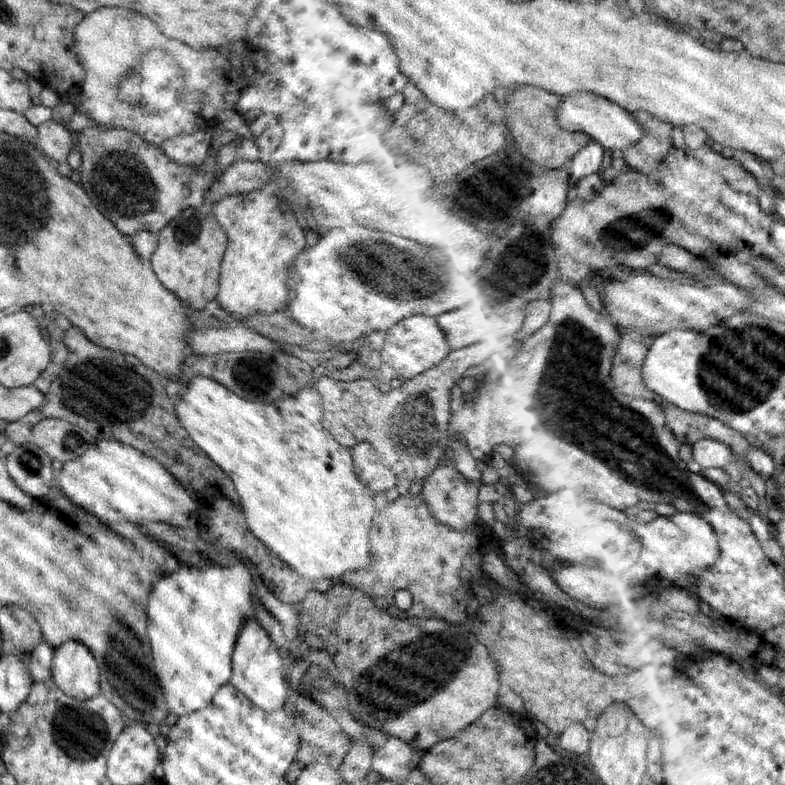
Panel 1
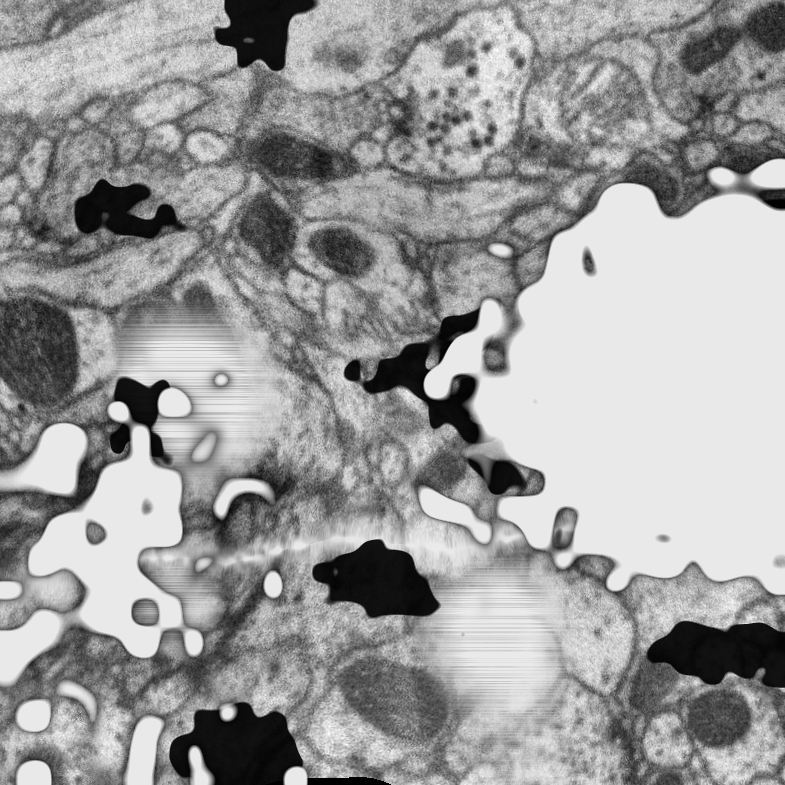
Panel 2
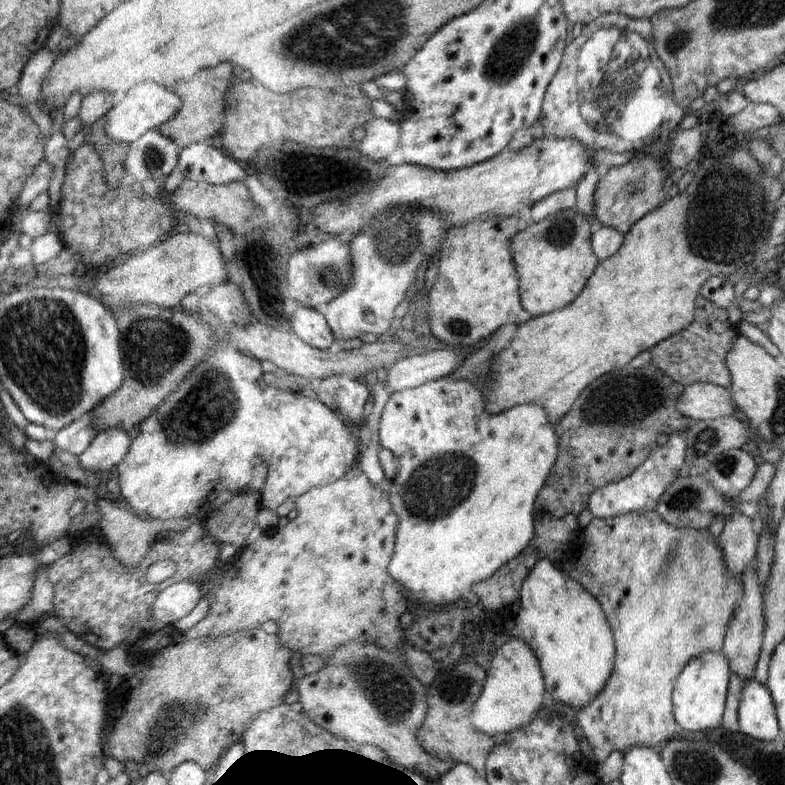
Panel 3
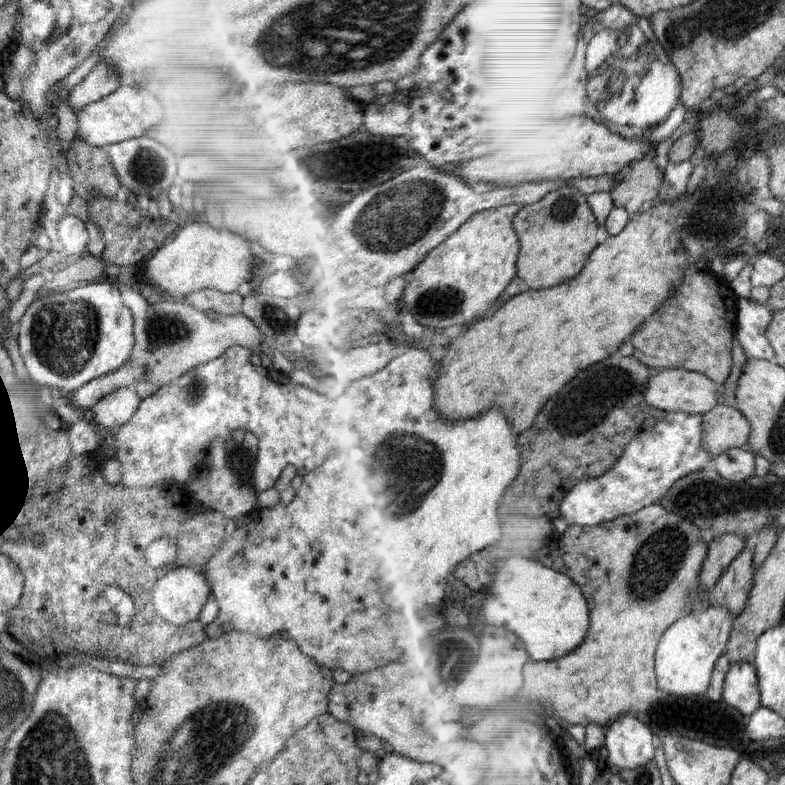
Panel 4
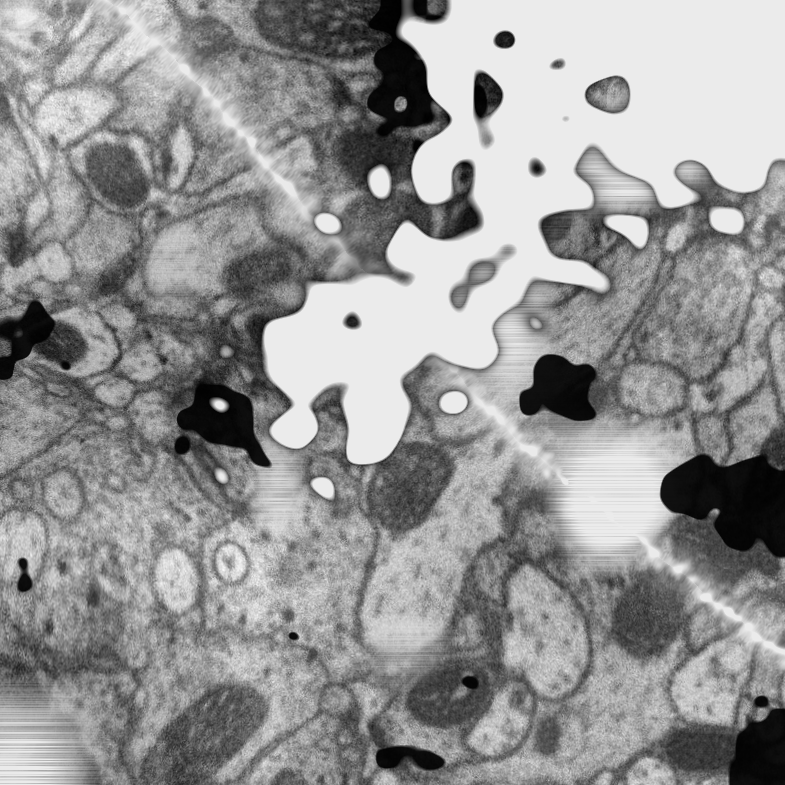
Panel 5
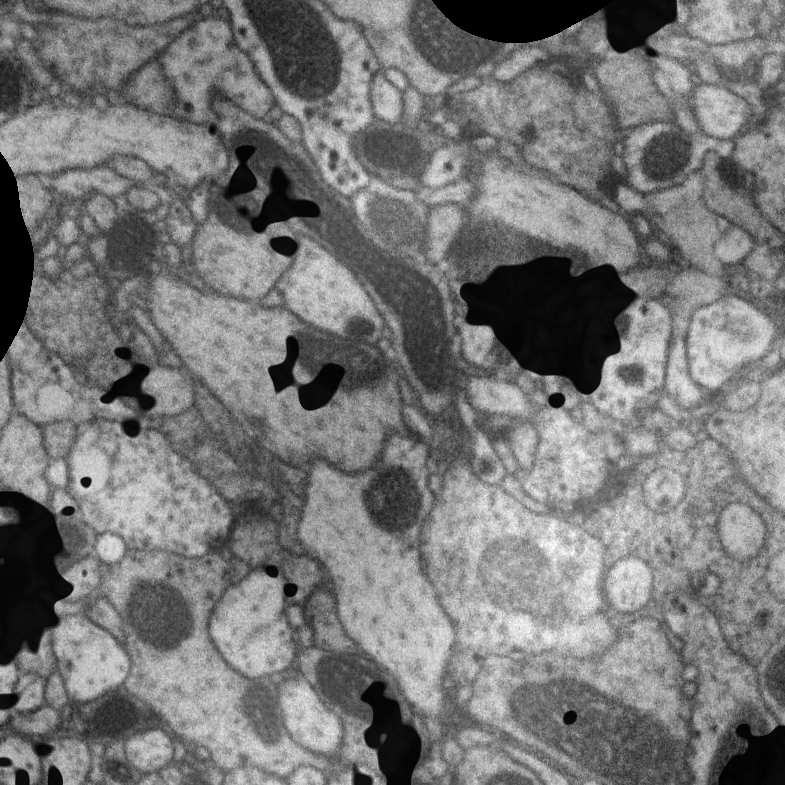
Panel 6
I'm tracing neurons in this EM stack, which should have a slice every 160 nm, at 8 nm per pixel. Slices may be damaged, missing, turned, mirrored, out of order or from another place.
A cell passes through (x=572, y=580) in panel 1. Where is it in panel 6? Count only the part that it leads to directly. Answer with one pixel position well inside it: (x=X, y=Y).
(x=627, y=586)

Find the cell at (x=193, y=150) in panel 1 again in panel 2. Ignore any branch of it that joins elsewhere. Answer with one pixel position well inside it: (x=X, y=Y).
(x=572, y=197)

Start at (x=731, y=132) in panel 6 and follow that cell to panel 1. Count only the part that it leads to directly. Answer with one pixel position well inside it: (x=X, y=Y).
(x=594, y=117)

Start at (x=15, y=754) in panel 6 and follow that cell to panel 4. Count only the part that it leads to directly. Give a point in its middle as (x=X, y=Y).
(x=749, y=781)

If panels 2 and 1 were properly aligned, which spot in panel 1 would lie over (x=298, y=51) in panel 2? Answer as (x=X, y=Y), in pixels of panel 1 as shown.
(x=494, y=67)

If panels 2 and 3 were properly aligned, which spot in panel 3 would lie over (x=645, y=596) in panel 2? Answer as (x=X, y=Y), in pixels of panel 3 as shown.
(x=644, y=606)

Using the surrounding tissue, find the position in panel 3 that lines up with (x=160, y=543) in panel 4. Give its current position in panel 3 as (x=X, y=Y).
(x=156, y=561)

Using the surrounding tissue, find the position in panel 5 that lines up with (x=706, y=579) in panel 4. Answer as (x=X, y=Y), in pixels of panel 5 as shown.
(x=717, y=621)

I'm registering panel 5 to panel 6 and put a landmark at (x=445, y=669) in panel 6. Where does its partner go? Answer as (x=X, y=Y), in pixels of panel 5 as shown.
(x=346, y=664)

